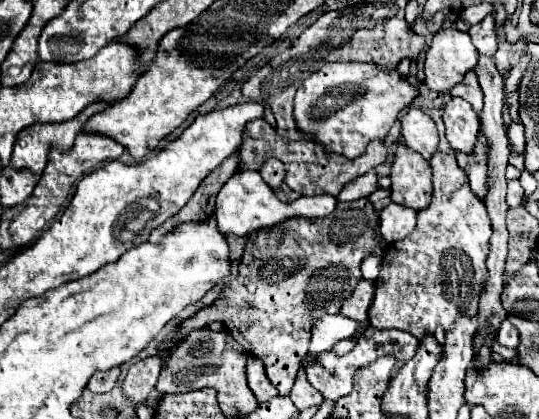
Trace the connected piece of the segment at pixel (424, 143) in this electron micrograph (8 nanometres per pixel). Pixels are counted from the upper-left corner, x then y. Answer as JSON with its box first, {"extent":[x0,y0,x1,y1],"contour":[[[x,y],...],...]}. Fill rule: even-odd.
{"extent":[401,108,437,160],"contour":[[[411,108],[405,112],[405,116],[401,118],[401,136],[405,144],[419,152],[425,160],[431,160],[431,156],[437,152],[437,128],[435,122],[423,110]]]}

